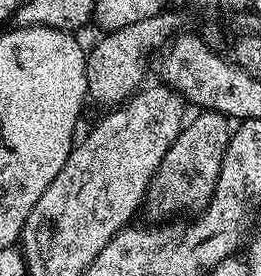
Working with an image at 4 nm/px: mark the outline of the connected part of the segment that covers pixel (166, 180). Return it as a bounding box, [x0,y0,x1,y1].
[144,109,232,217]

